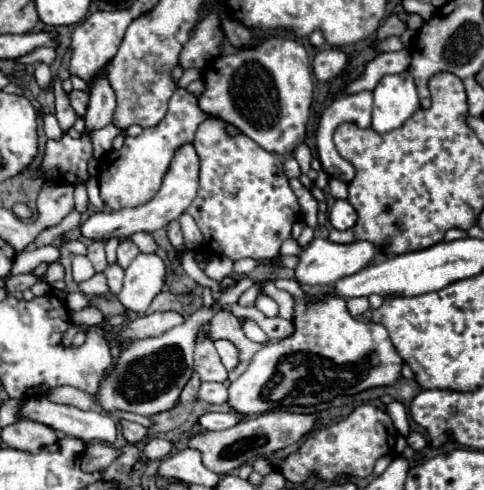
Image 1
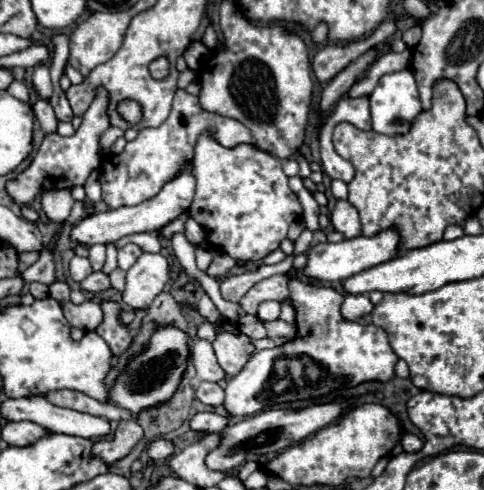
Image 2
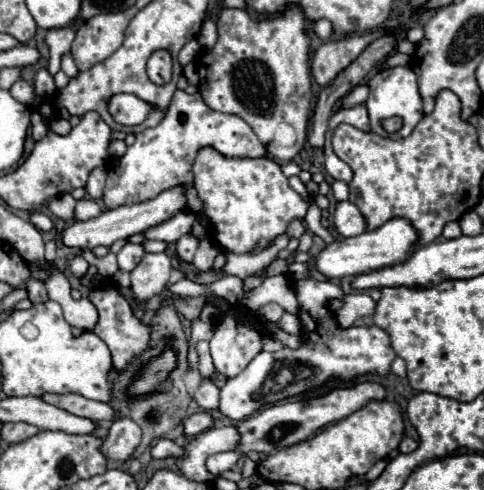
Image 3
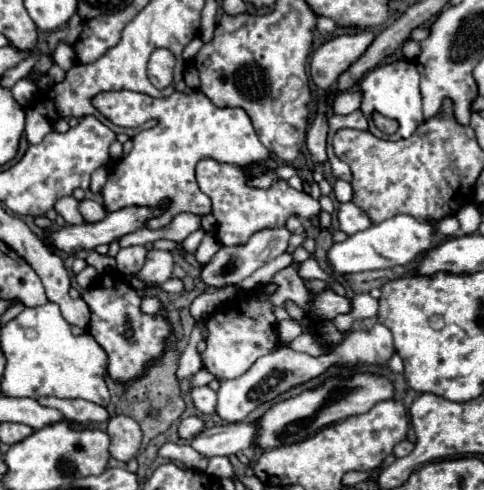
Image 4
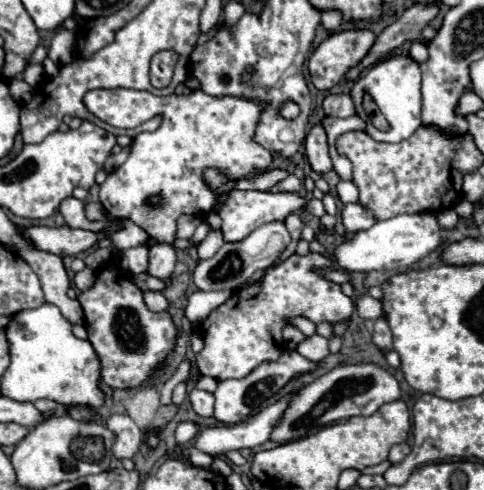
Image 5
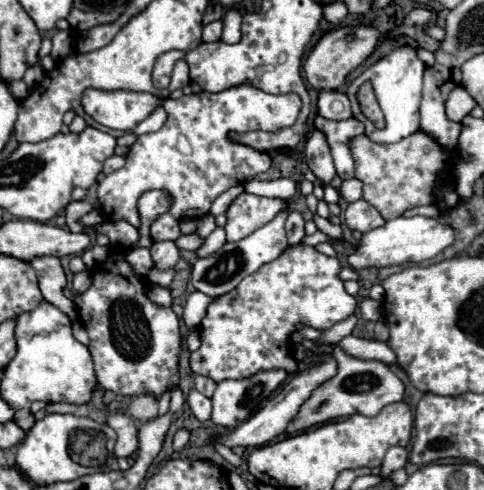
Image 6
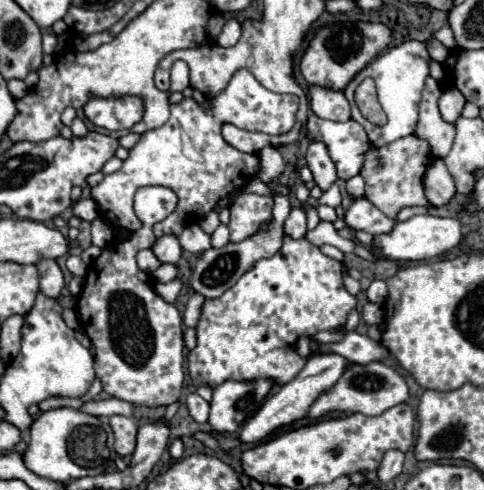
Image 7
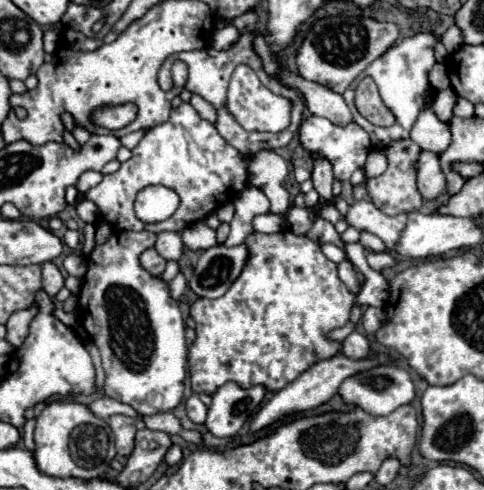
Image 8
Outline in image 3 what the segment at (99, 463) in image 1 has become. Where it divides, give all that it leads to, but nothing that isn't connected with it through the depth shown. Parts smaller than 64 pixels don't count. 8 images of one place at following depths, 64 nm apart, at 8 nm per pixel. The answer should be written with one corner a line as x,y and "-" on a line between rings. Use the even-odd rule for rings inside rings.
116,418
112,428
110,428
108,438
100,446
100,452
104,452
104,456
108,460
124,462
136,450
136,446
140,444
140,438
142,438
142,430
134,420

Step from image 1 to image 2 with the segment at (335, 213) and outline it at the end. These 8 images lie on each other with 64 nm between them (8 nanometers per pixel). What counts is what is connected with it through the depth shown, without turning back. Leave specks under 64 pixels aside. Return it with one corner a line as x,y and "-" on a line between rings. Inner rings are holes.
338,200
332,214
330,214
332,226
342,232
346,238
360,236
360,218
356,208
348,200

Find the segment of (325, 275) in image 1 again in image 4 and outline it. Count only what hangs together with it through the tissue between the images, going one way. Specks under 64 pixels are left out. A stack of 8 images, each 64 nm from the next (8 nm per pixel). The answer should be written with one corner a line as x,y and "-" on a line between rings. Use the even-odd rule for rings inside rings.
394,216
380,224
370,226
368,230
362,230
354,236
346,238
340,244
332,244
332,248
326,254
326,262
328,262
330,272
336,276
404,266
404,264
414,262
428,248
432,248
432,238
434,238
434,232
432,232
430,224
422,224
412,216

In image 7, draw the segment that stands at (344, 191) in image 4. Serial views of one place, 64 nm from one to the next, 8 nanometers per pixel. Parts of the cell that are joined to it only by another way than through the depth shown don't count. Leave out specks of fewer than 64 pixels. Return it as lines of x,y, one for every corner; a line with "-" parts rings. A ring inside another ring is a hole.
362,176
350,178
350,180
346,182
346,192
348,192
348,196
350,196
352,200
364,196
364,178
362,178

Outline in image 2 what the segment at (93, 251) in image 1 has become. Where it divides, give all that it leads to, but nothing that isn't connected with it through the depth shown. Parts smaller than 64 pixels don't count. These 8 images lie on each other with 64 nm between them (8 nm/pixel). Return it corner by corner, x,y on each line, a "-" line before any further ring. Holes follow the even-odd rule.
94,244
88,248
88,260
92,266
93,271
102,270
104,260
106,260
106,248
102,244

